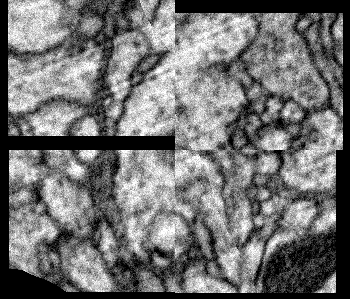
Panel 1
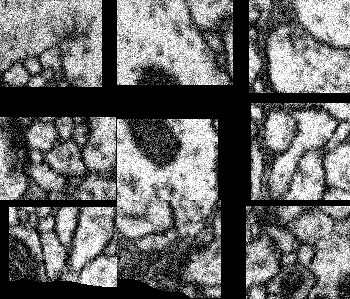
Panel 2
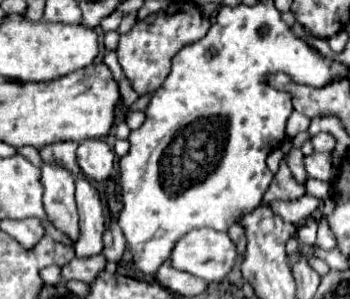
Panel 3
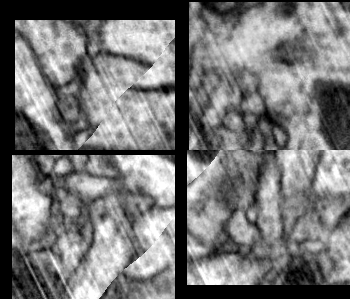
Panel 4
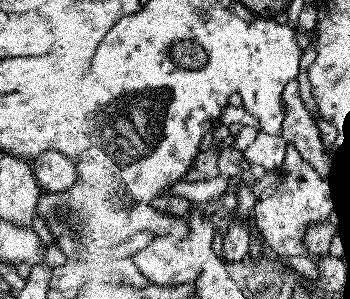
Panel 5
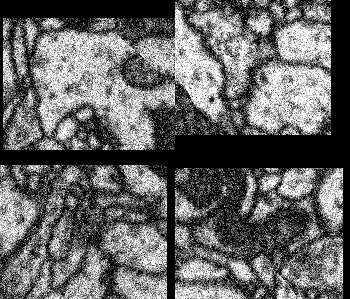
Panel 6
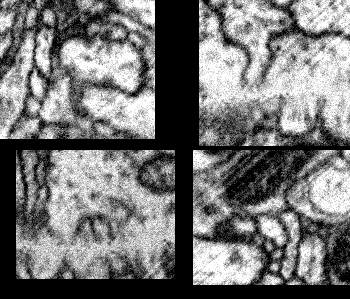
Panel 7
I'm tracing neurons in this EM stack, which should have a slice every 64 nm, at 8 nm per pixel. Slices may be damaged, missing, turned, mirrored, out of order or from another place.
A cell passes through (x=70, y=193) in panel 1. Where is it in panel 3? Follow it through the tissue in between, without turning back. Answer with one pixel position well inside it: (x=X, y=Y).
(x=58, y=201)

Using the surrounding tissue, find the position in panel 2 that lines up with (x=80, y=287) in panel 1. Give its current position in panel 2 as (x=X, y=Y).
(x=266, y=282)

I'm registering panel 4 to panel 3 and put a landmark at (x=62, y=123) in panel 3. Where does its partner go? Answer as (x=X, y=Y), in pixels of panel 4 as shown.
(x=121, y=133)

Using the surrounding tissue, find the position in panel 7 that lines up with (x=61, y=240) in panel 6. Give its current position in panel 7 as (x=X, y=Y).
(x=43, y=64)

